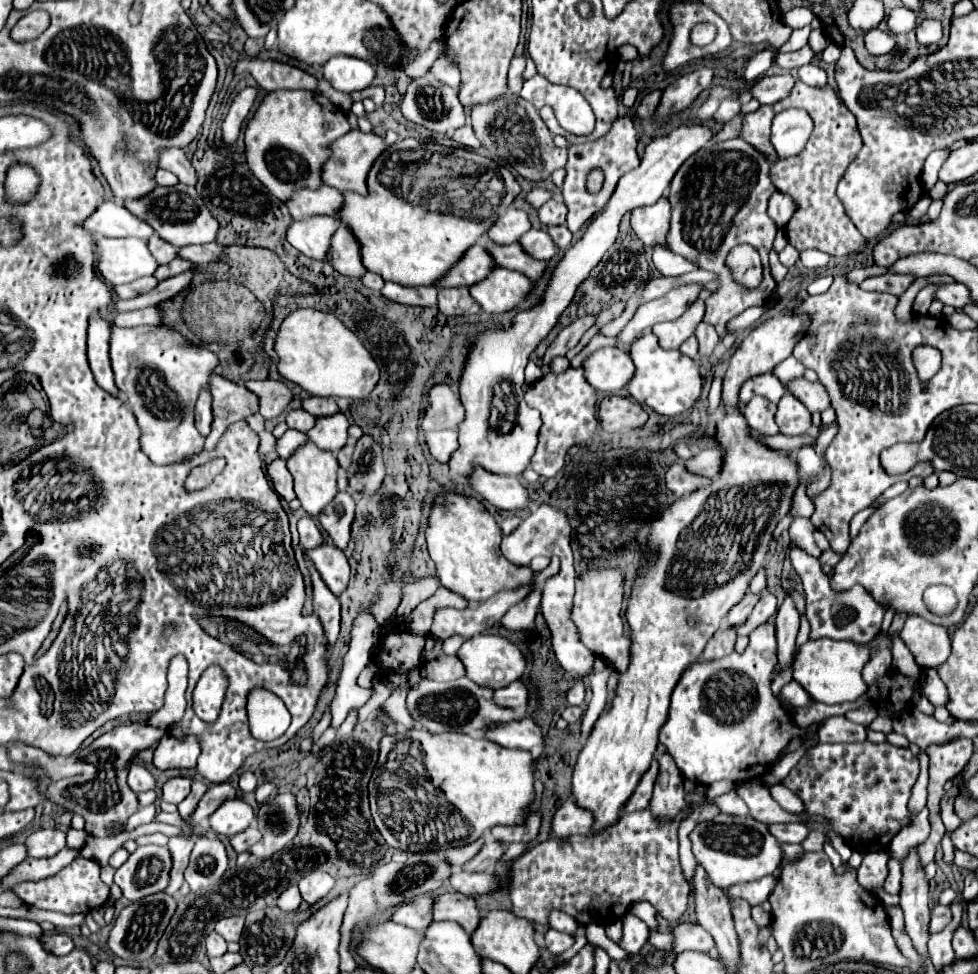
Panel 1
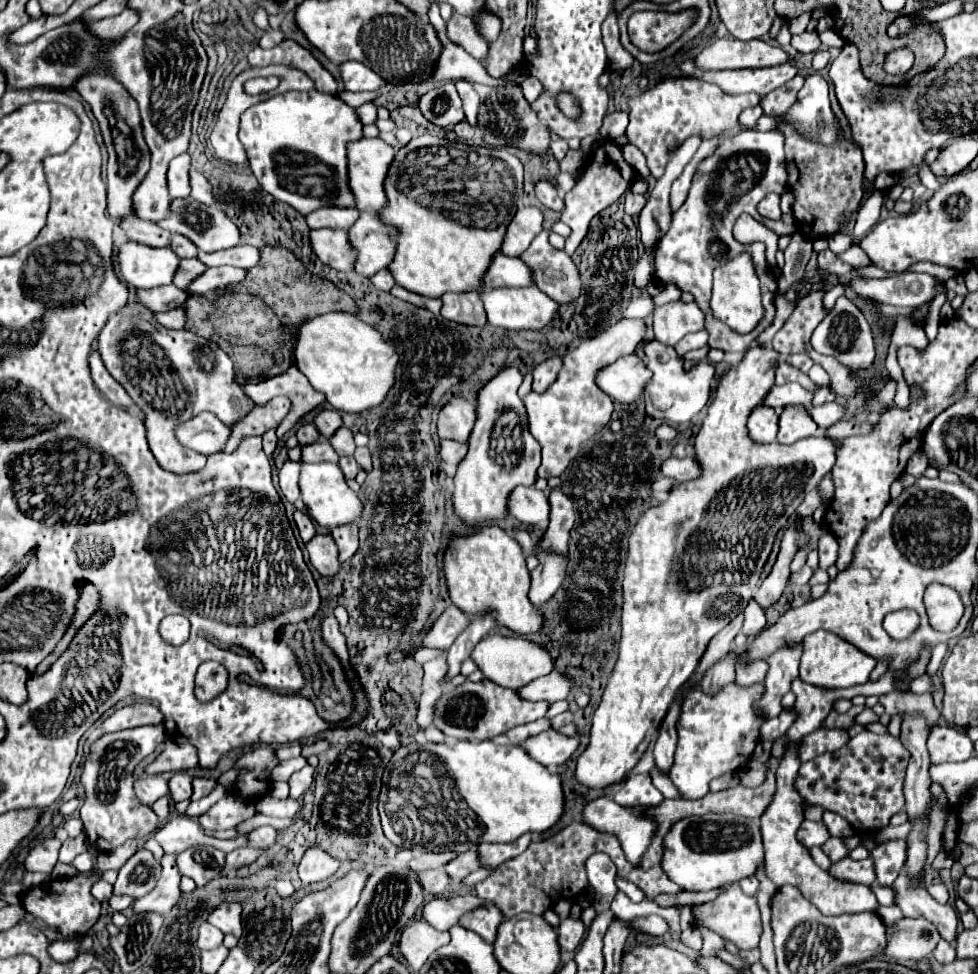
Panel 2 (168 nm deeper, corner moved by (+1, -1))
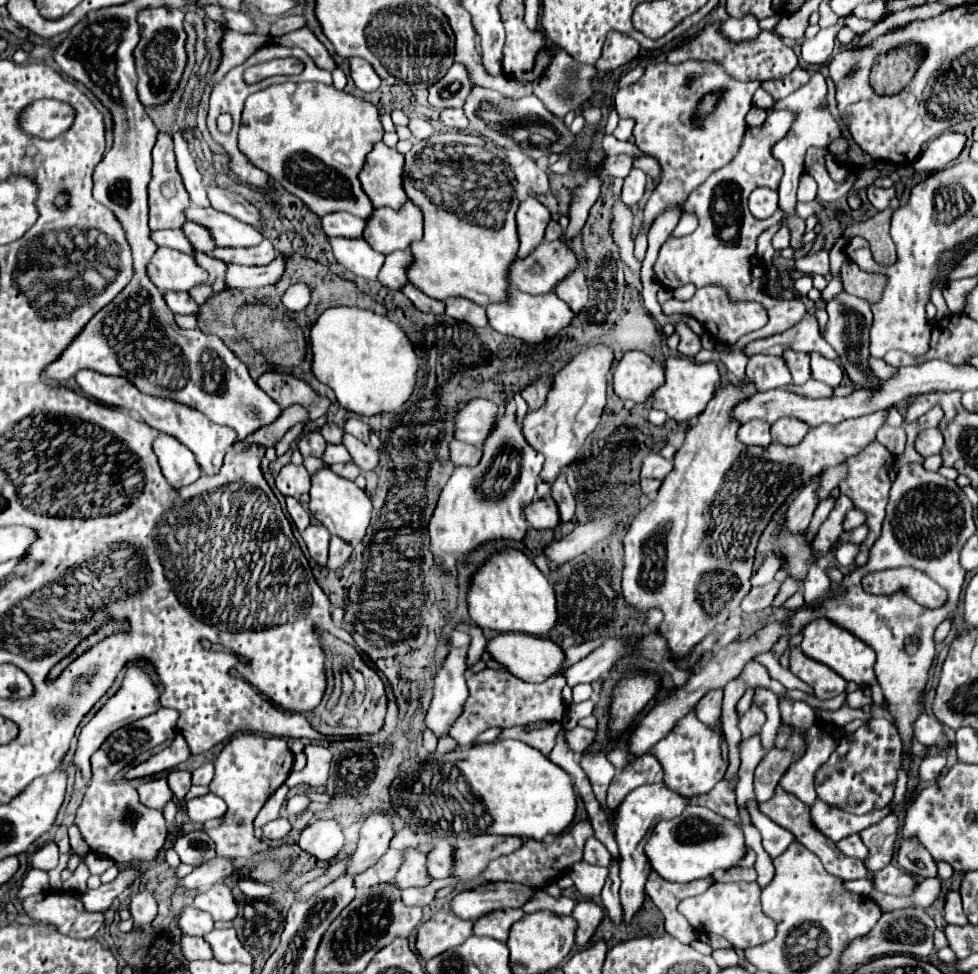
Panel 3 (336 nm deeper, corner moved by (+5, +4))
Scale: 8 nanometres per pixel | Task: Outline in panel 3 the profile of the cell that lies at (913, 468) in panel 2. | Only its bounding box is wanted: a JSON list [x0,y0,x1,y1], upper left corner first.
[915,428,943,458]

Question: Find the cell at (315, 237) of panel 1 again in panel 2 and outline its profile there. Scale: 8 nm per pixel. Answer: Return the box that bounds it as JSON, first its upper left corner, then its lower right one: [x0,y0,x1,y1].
[311,229,357,271]

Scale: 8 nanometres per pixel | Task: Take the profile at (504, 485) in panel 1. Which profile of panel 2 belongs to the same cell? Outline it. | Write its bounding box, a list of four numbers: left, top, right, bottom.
[509,487,549,525]

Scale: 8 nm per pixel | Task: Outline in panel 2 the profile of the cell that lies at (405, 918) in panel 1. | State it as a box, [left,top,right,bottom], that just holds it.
[421,895,487,931]

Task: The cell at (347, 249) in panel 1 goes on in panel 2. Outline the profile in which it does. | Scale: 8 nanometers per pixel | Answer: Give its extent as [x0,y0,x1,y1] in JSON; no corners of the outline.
[349,211,399,277]

